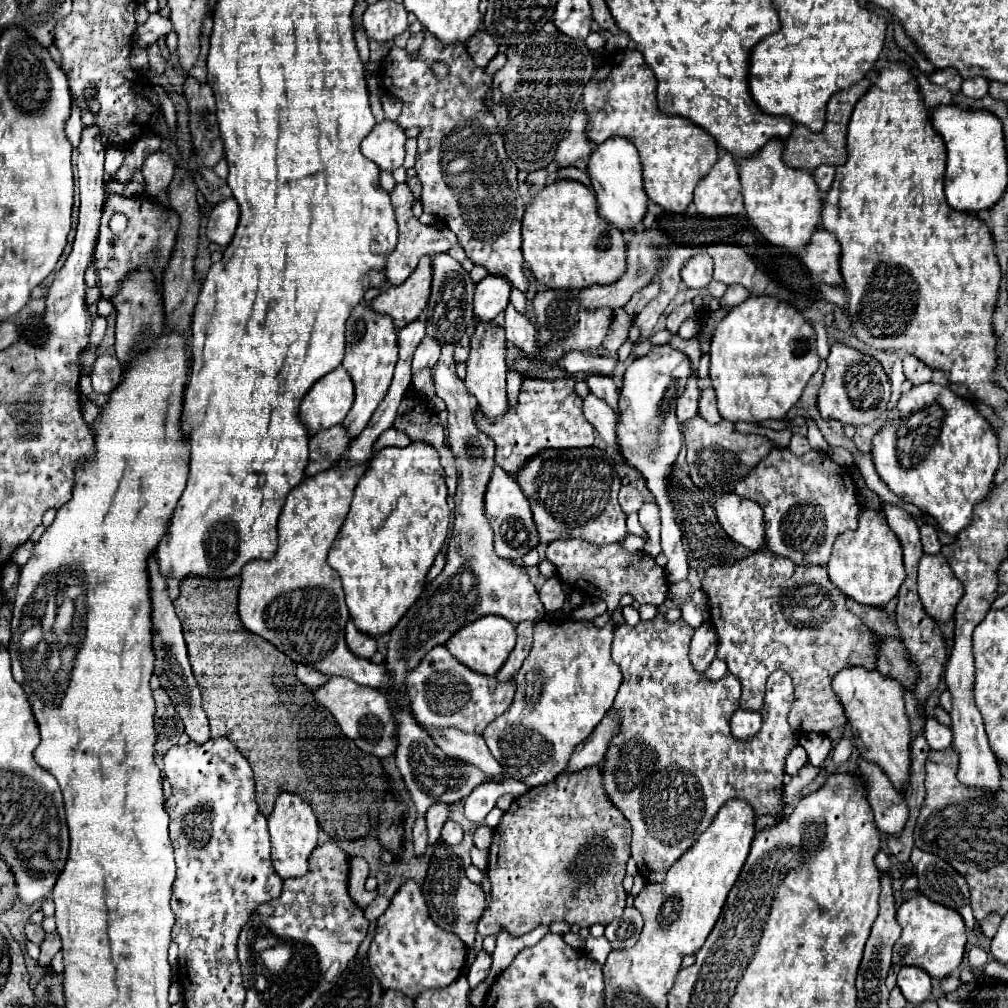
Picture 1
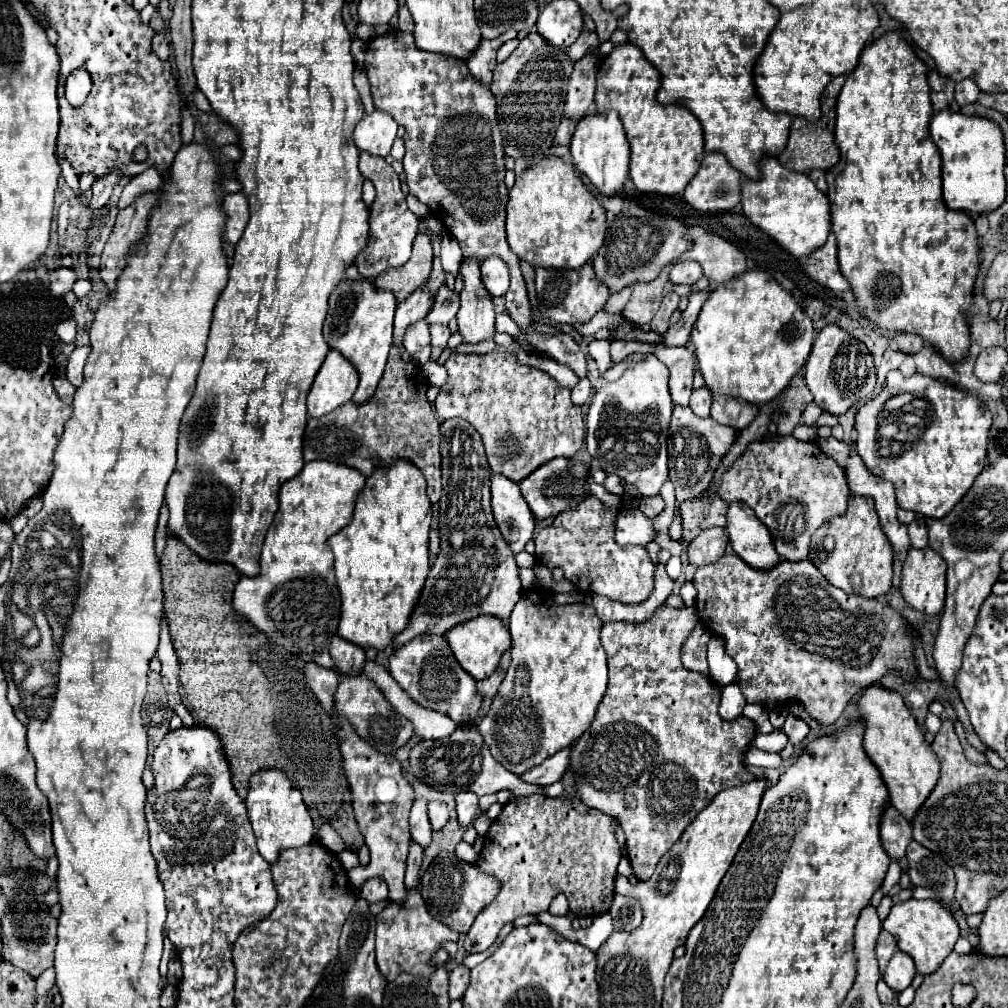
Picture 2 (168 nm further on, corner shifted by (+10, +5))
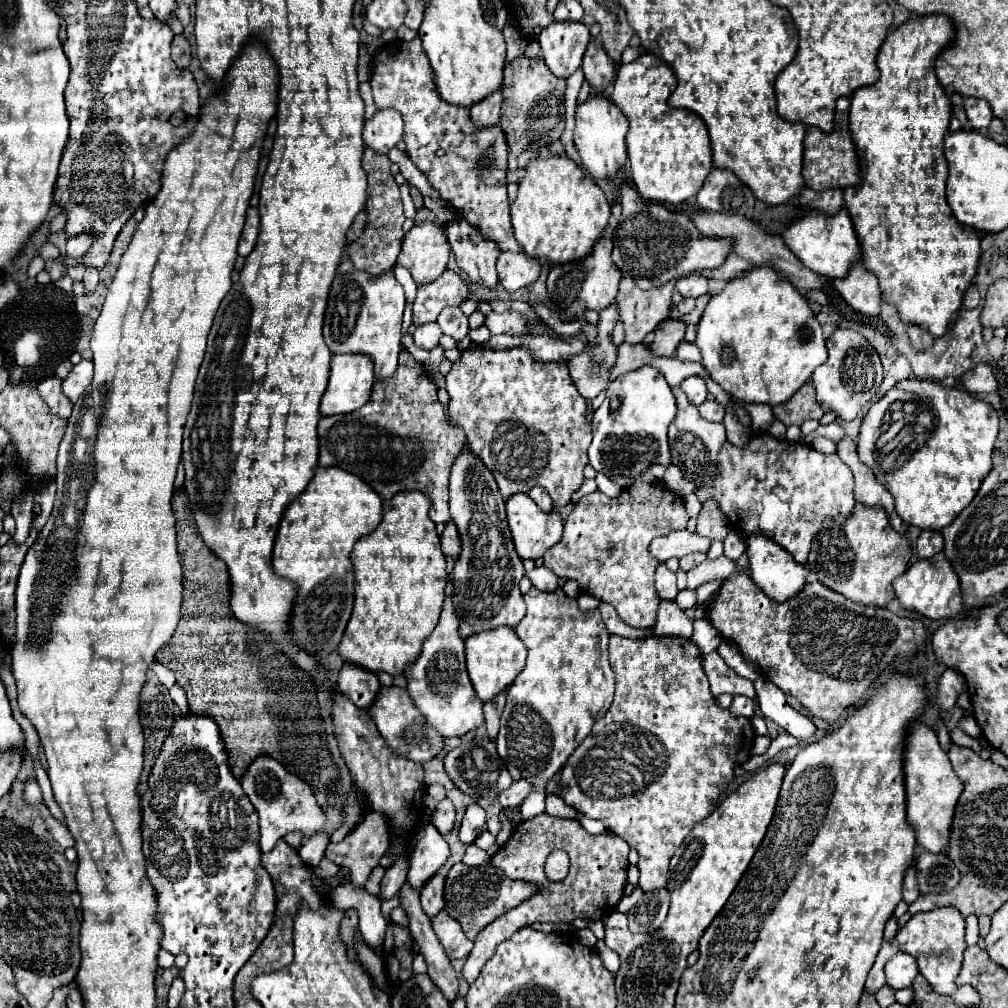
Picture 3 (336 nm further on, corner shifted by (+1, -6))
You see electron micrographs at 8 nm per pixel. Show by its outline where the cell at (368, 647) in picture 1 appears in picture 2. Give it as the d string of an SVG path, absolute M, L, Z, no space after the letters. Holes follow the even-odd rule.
M335 635L331 639L329 653L331 653L339 673L343 673L343 675L357 675L361 671L361 665L365 663L365 651L359 645L349 643L339 635Z

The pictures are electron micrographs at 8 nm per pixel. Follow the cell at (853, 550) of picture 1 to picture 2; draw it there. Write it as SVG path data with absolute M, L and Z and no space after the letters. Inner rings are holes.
M851 495L847 513L829 521L829 525L823 525L815 537L833 537L831 551L821 549L821 543L811 551L811 555L823 555L815 559L815 565L831 585L867 599L881 597L889 591L893 577L893 549L879 527L879 517L869 497Z

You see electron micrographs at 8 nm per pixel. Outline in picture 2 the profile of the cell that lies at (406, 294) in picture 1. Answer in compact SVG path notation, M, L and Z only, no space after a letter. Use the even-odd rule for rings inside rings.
M419 233L413 243L411 259L401 269L397 269L397 273L391 273L389 277L377 277L373 285L377 291L391 291L397 303L401 303L415 289L427 283L431 273L431 261L433 261L433 249L431 249L429 235Z

